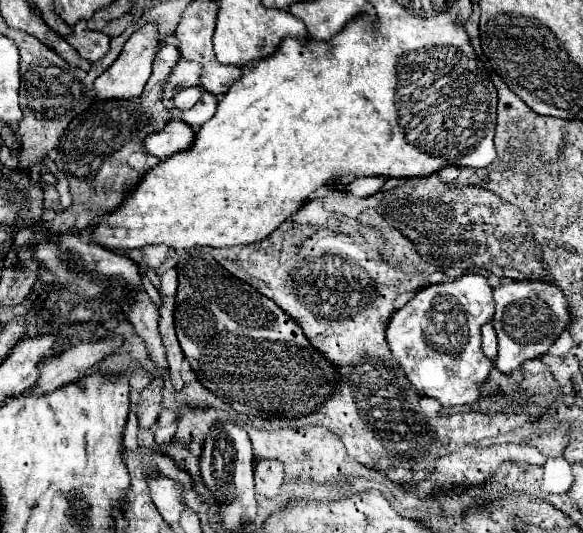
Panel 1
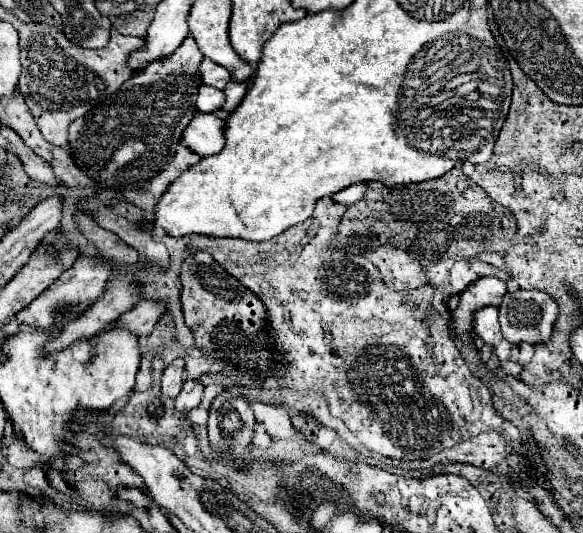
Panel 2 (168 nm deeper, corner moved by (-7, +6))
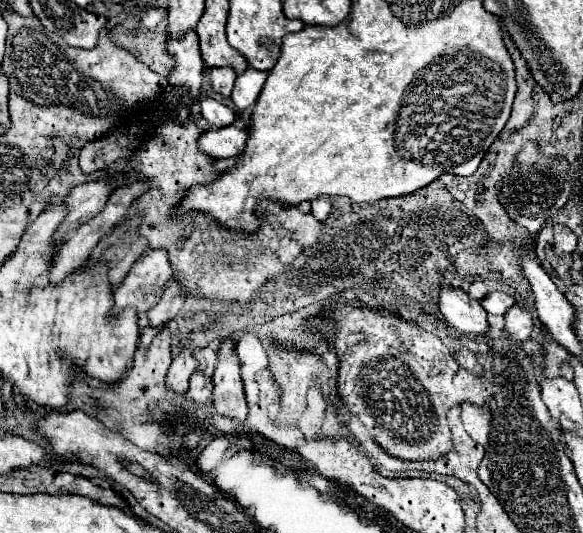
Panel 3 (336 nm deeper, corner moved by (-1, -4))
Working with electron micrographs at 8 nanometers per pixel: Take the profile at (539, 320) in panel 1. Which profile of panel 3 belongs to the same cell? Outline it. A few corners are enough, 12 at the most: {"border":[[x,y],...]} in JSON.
{"border":[[521,305],[505,313],[505,329],[513,339],[527,341],[533,317]]}

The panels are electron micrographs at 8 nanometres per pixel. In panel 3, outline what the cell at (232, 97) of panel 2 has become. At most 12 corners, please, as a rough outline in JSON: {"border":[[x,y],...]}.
{"border":[[249,67],[237,77],[231,99],[239,109],[255,105],[267,73]]}

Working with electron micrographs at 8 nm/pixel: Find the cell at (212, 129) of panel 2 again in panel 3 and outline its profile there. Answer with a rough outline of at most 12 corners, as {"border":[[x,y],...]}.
{"border":[[237,125],[209,129],[199,149],[215,159],[245,151],[247,131]]}

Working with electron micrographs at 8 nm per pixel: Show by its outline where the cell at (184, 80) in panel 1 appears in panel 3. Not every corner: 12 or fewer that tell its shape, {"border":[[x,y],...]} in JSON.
{"border":[[233,67],[209,71],[213,89],[229,97],[235,77]]}

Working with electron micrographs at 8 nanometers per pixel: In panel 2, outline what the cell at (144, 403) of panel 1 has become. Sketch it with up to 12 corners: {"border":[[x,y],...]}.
{"border":[[177,357],[165,367],[161,393],[177,397],[183,387],[185,361]]}

